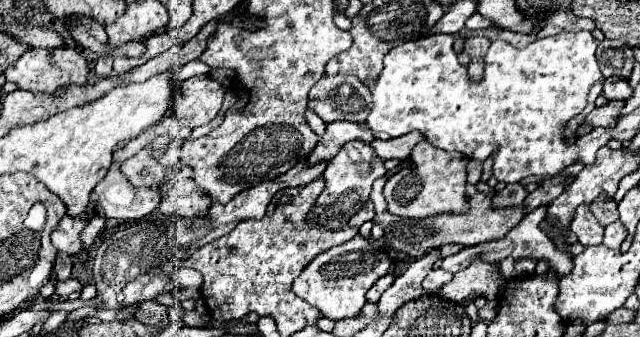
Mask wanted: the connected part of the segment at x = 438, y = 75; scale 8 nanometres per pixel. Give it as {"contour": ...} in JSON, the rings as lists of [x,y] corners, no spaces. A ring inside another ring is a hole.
{"contour":[[[587,31],[545,37],[529,43],[525,49],[497,39],[484,57],[483,79],[471,81],[467,67],[457,61],[451,35],[407,41],[385,55],[385,67],[371,87],[373,105],[367,115],[367,125],[373,133],[387,133],[389,137],[403,137],[411,131],[419,131],[433,147],[457,151],[481,163],[493,157],[493,175],[503,183],[517,183],[525,177],[551,177],[579,161],[579,147],[567,143],[565,127],[587,107],[589,87],[601,79],[595,49],[597,41]]]}

